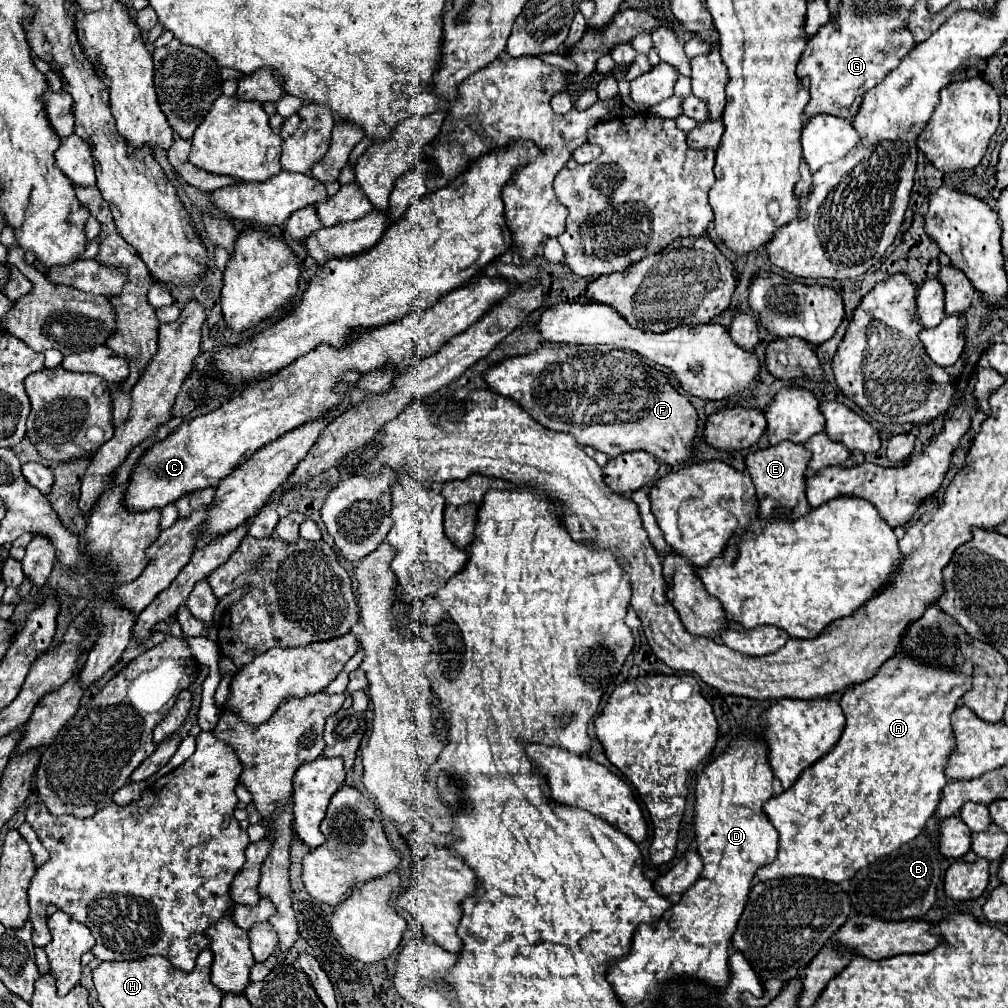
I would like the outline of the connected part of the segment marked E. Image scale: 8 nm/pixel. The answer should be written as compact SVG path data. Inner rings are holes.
M784 440L776 446L768 446L768 448L758 448L754 452L750 452L746 456L746 468L754 480L754 486L756 486L756 496L758 496L758 502L760 502L760 516L776 516L778 508L788 508L790 512L784 512L788 514L790 518L798 518L802 514L806 514L810 510L808 506L808 500L804 496L804 486L806 486L806 480L804 480L804 474L806 474L806 466L810 462L810 452L806 452L806 448L802 444L794 444L790 440Z

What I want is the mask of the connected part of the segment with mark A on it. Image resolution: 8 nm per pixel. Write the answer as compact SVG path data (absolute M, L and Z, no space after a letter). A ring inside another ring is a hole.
M896 654L886 660L870 680L850 686L844 692L840 706L846 716L846 728L838 744L816 764L806 768L794 786L764 804L764 814L778 830L780 842L776 860L758 868L756 880L804 876L840 884L874 860L896 852L924 830L946 786L944 766L950 750L954 750L950 714L962 694L970 690L972 664L958 656L958 666L958 670L930 668L918 664L914 658Z

